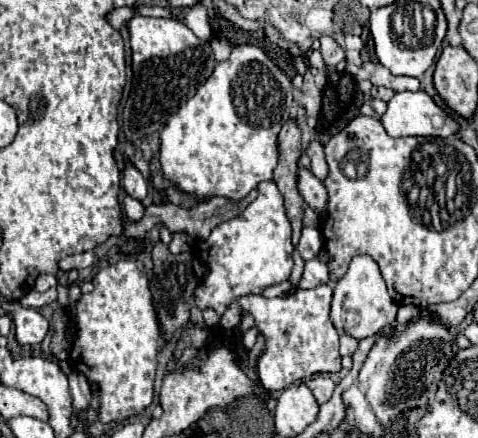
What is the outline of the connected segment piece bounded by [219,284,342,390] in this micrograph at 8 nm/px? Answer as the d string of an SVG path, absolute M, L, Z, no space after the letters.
M328 284L310 288L310 290L294 290L288 296L282 298L264 298L264 296L246 296L244 300L238 300L227 308L220 319L219 325L224 329L231 329L237 326L237 320L241 313L250 312L256 320L256 328L266 338L266 350L258 358L258 378L266 390L282 390L288 384L296 380L308 380L314 374L326 374L326 372L340 372L340 352L338 352L338 332L330 322L330 300L332 300L332 288Z

